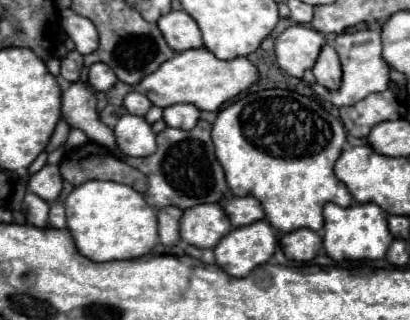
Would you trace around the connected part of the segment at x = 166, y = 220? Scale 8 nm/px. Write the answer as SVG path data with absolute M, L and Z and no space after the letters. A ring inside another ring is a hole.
M169 205L159 211L159 237L163 245L175 245L179 241L179 217L181 209Z

